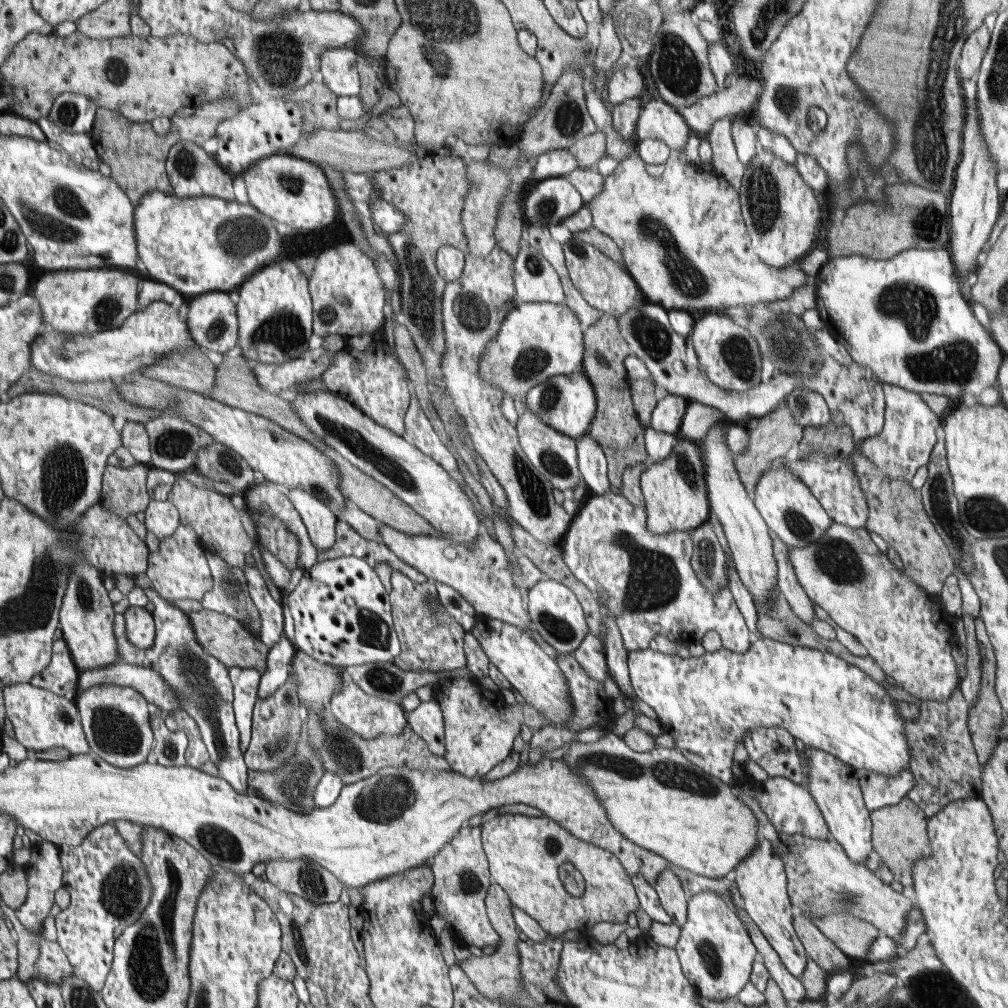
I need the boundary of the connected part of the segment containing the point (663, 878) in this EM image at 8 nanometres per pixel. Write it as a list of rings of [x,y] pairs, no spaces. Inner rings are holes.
[[[664,869],[661,875],[658,875],[654,887],[662,906],[672,917],[672,923],[682,928],[687,920],[687,902],[677,874],[670,869]]]

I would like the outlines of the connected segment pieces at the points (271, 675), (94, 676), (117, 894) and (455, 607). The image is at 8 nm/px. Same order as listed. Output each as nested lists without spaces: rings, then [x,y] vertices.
[[[281,636],[280,643],[271,646],[270,652],[268,652],[268,670],[261,676],[258,699],[272,696],[286,683],[296,652],[297,649],[288,636]]]
[[[112,664],[112,668],[102,668],[102,670],[89,670],[81,672],[76,688],[76,696],[92,686],[100,684],[114,684],[120,687],[126,686],[138,690],[142,693],[149,704],[158,707],[164,715],[180,709],[179,698],[172,693],[170,686],[160,680],[160,676],[150,670],[142,668],[136,664]]]
[[[112,822],[95,828],[78,846],[61,845],[63,868],[66,870],[64,888],[71,896],[70,905],[56,915],[57,943],[63,948],[70,961],[74,974],[87,981],[93,989],[102,990],[110,974],[112,946],[117,940],[116,928],[130,926],[139,922],[144,910],[148,908],[152,896],[152,884],[146,864],[140,854],[136,854],[123,839],[122,833]]]
[[[435,581],[440,602],[445,606],[446,612],[462,625],[465,631],[473,628],[478,613],[475,608],[452,586]]]

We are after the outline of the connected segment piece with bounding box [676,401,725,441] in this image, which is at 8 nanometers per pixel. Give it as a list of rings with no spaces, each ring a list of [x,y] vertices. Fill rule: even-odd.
[[[696,401],[689,402],[676,435],[678,439],[681,437],[687,438],[687,440],[701,441],[709,426],[716,424],[724,417],[723,412],[717,408]]]

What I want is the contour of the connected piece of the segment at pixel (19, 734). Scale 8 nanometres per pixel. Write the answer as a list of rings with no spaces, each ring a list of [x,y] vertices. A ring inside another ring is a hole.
[[[16,684],[2,688],[6,717],[14,726],[15,739],[27,750],[43,751],[49,748],[64,747],[71,755],[86,754],[91,749],[87,735],[83,731],[75,700],[58,696],[50,690],[35,688],[29,684]]]

